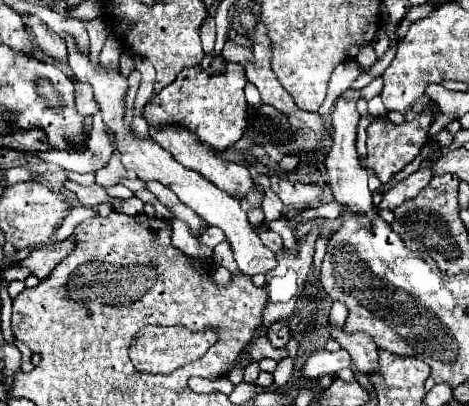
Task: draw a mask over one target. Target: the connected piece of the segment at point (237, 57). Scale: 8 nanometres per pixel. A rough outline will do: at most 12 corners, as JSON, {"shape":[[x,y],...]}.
{"shape":[[227,38],[221,54],[227,62],[247,64],[253,52]]}

